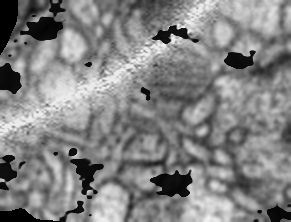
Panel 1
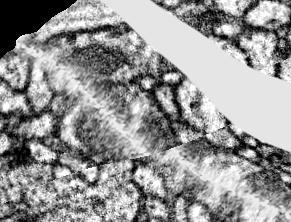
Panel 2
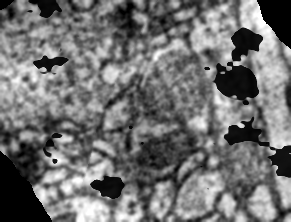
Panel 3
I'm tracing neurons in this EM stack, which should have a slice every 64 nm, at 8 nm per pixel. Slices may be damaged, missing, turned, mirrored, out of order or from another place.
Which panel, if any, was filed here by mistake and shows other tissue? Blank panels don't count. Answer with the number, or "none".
none

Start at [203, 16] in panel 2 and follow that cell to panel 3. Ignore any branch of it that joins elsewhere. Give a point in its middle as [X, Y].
[215, 40]

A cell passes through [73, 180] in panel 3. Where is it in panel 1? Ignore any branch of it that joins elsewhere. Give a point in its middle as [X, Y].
[145, 177]

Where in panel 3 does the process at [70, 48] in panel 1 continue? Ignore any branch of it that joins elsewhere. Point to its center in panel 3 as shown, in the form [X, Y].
[260, 203]

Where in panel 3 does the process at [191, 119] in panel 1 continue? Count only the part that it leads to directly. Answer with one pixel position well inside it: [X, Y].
[118, 113]

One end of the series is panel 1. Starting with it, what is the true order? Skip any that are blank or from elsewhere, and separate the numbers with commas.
1, 2, 3

